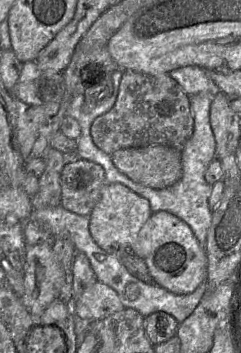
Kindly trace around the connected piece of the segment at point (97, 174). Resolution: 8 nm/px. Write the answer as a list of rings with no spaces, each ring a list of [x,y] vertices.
[[[68,158],[61,173],[60,205],[69,212],[89,216],[107,183],[103,167],[97,163]]]

